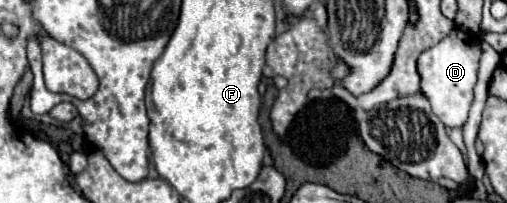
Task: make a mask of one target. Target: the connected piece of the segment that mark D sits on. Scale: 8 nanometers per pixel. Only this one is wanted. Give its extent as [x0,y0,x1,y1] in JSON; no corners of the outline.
[418,27,480,127]

